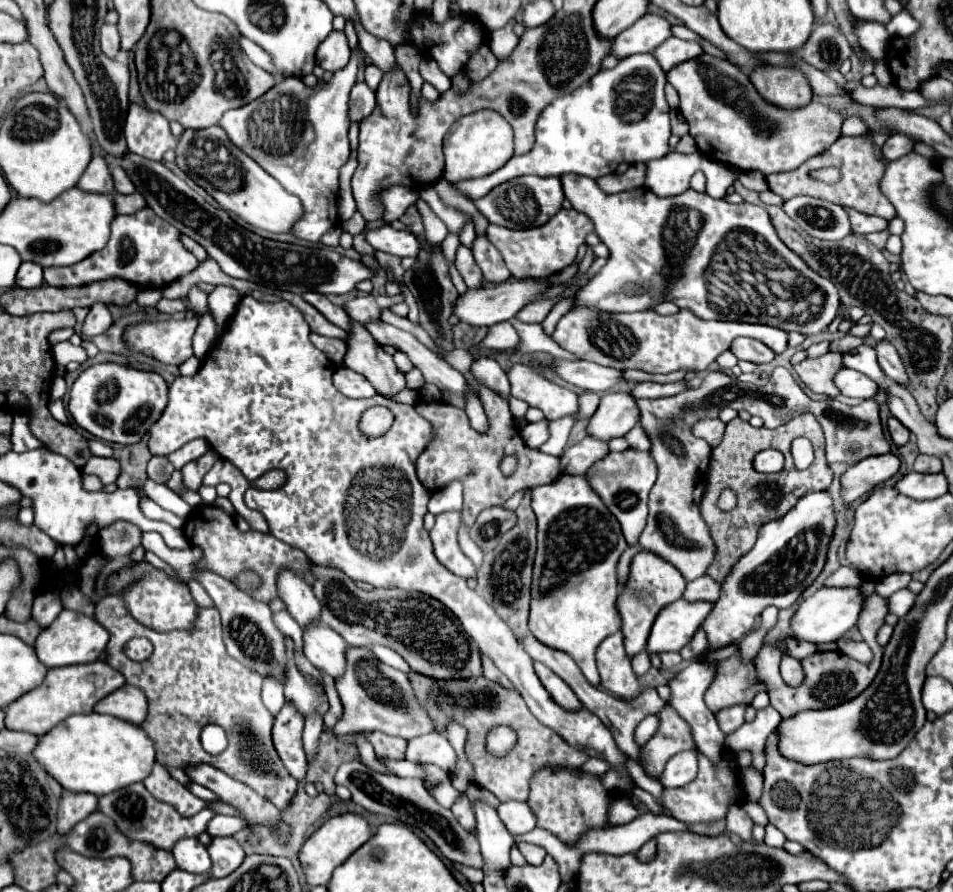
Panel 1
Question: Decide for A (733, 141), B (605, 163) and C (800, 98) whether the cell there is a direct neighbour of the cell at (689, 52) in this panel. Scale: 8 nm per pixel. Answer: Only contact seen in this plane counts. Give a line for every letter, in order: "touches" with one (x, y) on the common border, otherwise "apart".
A: touches (684, 61)
B: touches (658, 63)
C: apart

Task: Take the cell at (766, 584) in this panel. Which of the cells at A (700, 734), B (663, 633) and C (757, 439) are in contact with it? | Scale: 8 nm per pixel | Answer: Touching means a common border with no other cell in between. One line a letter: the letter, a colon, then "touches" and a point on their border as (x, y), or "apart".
A: touches (706, 664)
B: touches (707, 615)
C: touches (765, 523)

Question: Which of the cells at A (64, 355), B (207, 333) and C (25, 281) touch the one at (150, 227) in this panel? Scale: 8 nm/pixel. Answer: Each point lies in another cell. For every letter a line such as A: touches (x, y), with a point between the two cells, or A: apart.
A: apart
B: apart
C: touches (43, 276)

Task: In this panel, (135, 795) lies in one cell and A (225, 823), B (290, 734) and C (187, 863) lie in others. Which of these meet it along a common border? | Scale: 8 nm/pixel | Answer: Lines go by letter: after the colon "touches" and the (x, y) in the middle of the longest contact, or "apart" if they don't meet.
A: touches (208, 821)
B: apart
C: touches (182, 838)

